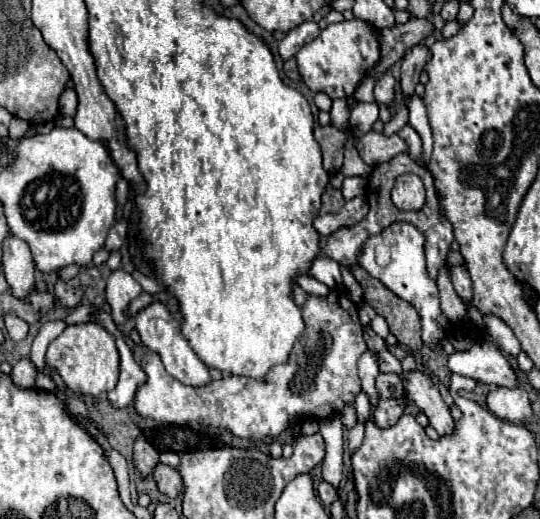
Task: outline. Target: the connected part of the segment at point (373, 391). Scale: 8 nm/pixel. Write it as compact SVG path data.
M365 352L361 358L359 358L359 380L361 380L361 390L369 396L371 400L371 406L377 406L379 402L379 396L377 396L377 388L375 388L375 378L379 374L379 368L377 368L377 360L373 356L373 352Z

